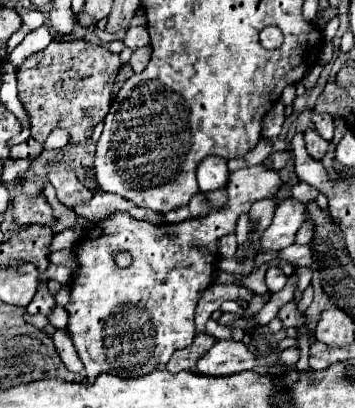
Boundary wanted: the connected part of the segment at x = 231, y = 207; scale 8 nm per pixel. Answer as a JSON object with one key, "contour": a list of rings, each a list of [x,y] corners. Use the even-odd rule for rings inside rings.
{"contour":[[[264,163],[240,169],[230,175],[228,181],[228,203],[224,209],[210,207],[208,217],[186,219],[184,223],[162,223],[152,225],[146,221],[136,221],[128,213],[114,213],[112,217],[96,223],[74,247],[78,257],[78,275],[70,285],[70,301],[66,311],[70,315],[68,331],[74,347],[84,363],[86,383],[94,383],[98,373],[114,373],[118,377],[142,377],[152,373],[160,363],[168,363],[176,349],[188,347],[196,335],[194,327],[194,307],[198,303],[198,293],[206,289],[214,277],[218,251],[216,241],[222,235],[234,233],[240,215],[248,213],[250,207],[260,201],[274,197],[280,189],[278,171],[266,167]],[[114,251],[128,251],[132,255],[132,265],[120,269],[114,263]]]}

